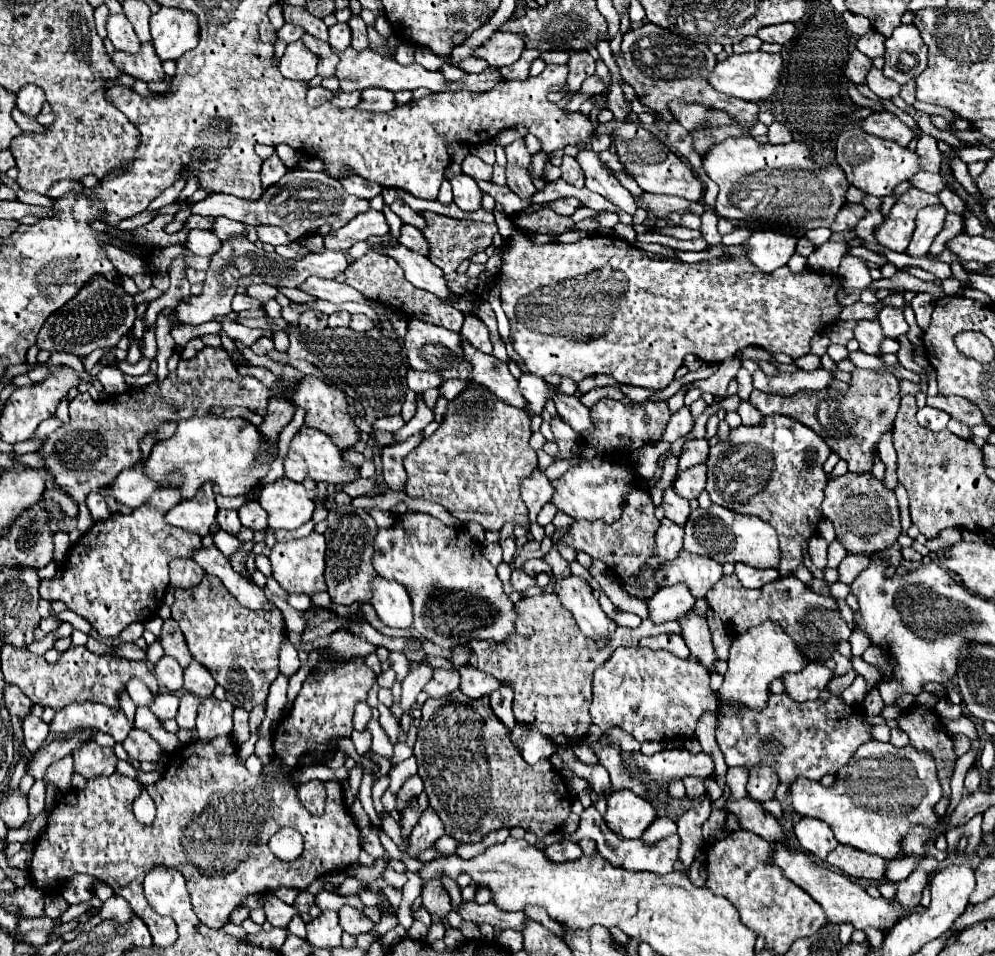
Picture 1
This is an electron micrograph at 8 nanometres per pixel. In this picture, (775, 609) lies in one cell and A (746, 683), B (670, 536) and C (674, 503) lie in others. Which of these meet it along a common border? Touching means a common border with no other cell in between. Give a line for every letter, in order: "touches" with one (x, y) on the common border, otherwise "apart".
A: touches (783, 630)
B: apart
C: apart

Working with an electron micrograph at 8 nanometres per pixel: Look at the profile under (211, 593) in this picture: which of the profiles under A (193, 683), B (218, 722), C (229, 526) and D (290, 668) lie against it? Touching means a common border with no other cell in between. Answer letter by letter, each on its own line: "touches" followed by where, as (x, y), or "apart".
A: touches (206, 669)
B: touches (230, 702)
C: apart
D: touches (278, 655)

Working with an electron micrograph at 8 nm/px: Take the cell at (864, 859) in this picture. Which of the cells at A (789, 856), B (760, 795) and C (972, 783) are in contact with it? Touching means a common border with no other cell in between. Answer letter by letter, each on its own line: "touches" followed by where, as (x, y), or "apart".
A: touches (841, 872)
B: apart
C: apart

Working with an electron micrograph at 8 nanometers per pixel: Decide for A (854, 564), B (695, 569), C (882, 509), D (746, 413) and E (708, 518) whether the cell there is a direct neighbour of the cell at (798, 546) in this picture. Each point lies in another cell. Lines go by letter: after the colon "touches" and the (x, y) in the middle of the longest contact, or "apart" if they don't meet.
A: apart
B: apart
C: touches (823, 499)
D: touches (754, 425)
E: touches (759, 518)

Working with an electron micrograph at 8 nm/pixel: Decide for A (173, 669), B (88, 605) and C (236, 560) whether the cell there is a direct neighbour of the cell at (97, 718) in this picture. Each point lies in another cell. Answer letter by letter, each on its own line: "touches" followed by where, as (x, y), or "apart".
A: apart
B: apart
C: apart

